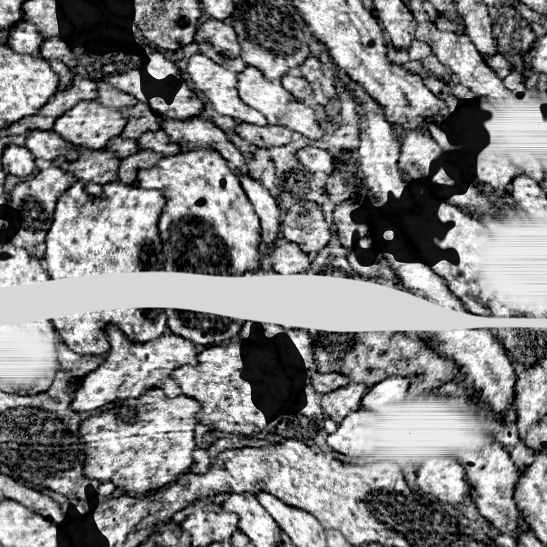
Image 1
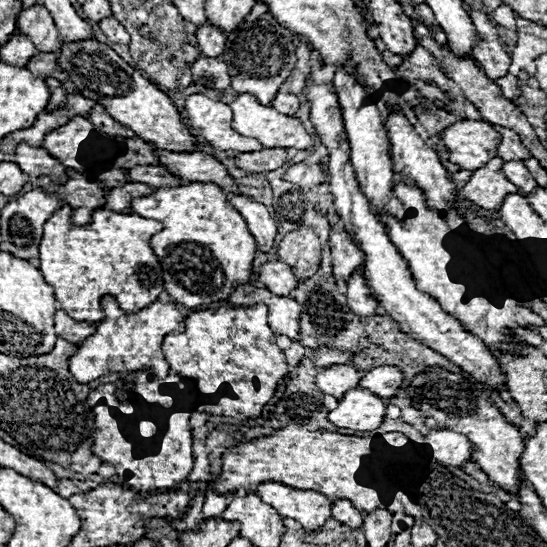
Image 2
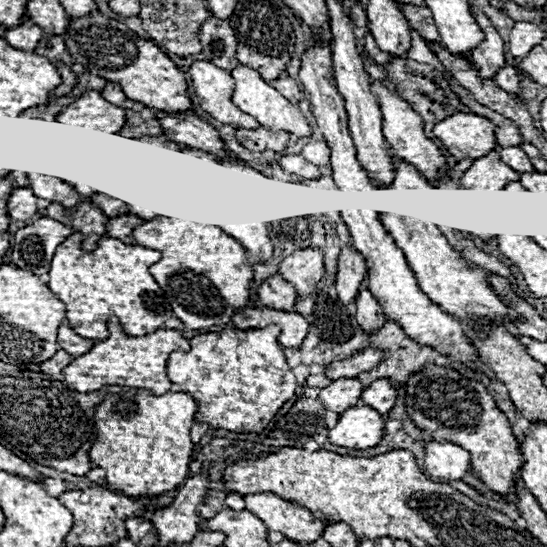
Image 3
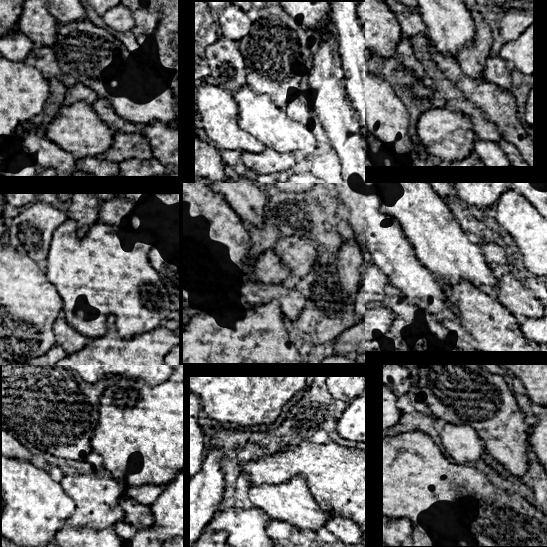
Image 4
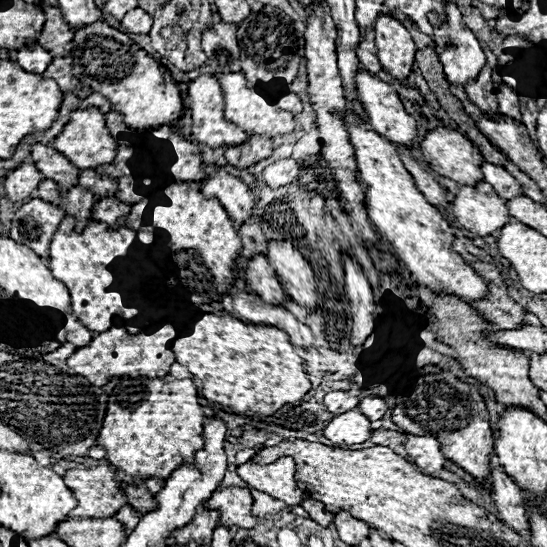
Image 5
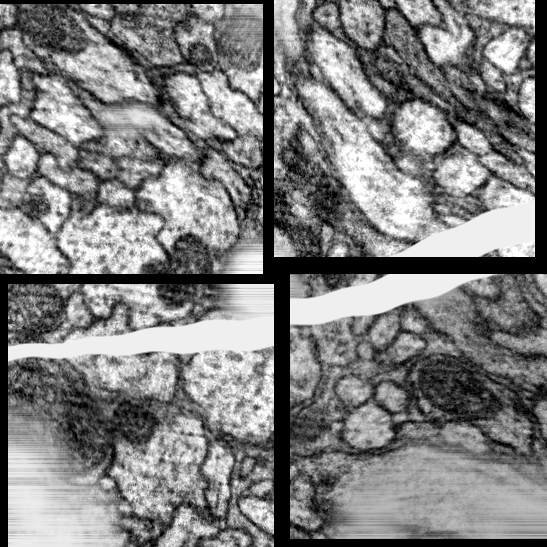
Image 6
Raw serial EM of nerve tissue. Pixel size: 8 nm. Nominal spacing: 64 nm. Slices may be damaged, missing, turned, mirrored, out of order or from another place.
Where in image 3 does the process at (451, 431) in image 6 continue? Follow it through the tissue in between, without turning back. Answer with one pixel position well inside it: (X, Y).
(445, 461)

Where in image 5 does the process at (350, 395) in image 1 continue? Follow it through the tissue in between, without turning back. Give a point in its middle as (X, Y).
(338, 403)

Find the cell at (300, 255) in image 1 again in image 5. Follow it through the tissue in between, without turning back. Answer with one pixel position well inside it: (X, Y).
(261, 276)

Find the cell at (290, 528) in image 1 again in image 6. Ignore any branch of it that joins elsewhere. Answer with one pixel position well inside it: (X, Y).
(294, 504)

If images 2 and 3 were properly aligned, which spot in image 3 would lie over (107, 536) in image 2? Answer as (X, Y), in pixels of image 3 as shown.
(98, 538)

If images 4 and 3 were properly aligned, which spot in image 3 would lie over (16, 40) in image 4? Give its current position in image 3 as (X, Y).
(22, 31)

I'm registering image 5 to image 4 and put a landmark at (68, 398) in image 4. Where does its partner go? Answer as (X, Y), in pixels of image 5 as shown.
(75, 401)

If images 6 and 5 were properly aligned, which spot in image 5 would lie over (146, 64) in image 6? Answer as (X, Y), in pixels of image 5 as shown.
(173, 73)

